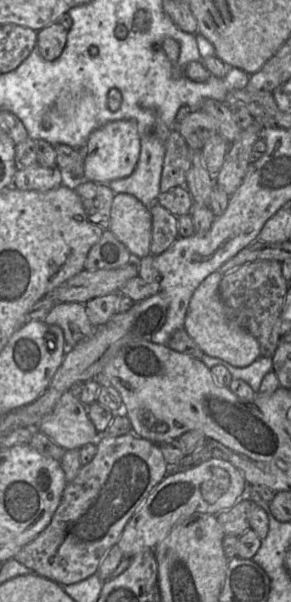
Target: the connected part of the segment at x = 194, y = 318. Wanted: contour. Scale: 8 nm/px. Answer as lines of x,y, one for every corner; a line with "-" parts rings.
215,271
195,290
187,309
184,329
204,354
222,359
234,367
245,368
261,356
260,346
253,335
227,315
227,309
219,294
222,278
223,274

